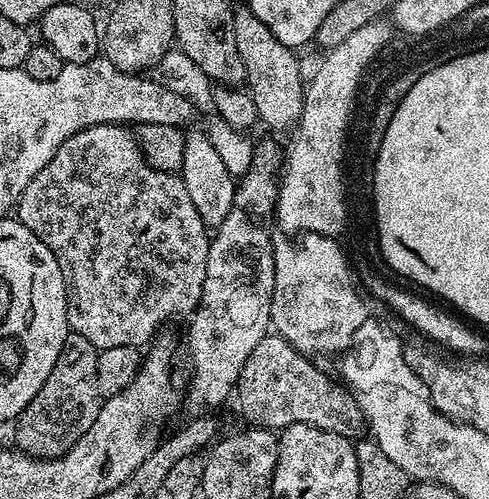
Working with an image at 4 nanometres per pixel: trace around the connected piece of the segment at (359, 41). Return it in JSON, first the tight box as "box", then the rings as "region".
{"box":[275,23,390,235],"region":[[[373,23],[366,27],[358,27],[350,39],[342,39],[338,47],[327,54],[328,57],[320,65],[320,70],[307,82],[304,90],[304,106],[298,118],[295,130],[300,133],[300,140],[290,141],[286,149],[286,160],[282,165],[282,176],[278,181],[275,216],[280,217],[280,225],[288,235],[303,235],[312,231],[339,233],[346,223],[346,212],[341,202],[340,159],[344,137],[350,128],[350,118],[356,104],[356,95],[360,92],[362,75],[375,62],[382,46],[390,39],[384,23]]]}

